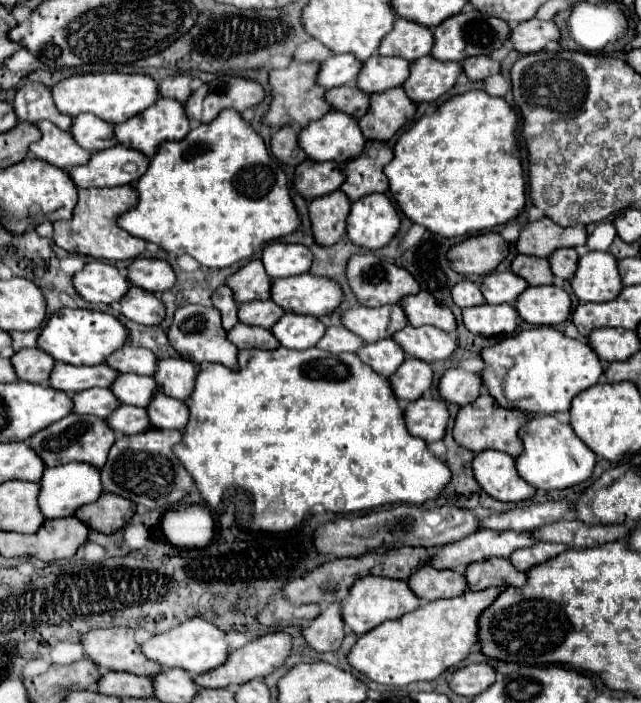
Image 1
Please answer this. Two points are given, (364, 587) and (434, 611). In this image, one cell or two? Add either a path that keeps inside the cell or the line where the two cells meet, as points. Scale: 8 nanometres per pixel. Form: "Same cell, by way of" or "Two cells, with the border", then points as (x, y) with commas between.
Two cells, with the border (359, 636), (370, 632), (374, 627), (381, 625), (387, 620), (401, 619), (405, 614), (418, 610), (424, 603)

